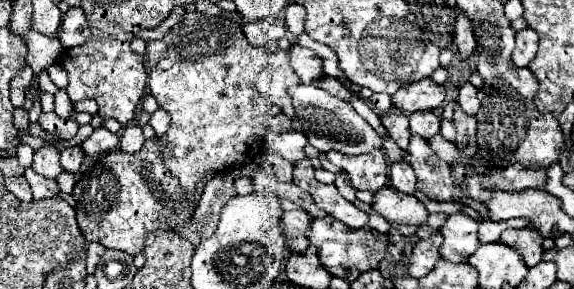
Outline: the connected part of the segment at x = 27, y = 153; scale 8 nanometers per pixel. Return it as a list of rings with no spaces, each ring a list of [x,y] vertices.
[[[20,144],[18,146],[18,154],[16,154],[16,158],[18,158],[18,162],[22,164],[23,168],[30,167],[33,162],[34,150],[30,148],[30,146],[24,146],[24,144]]]

